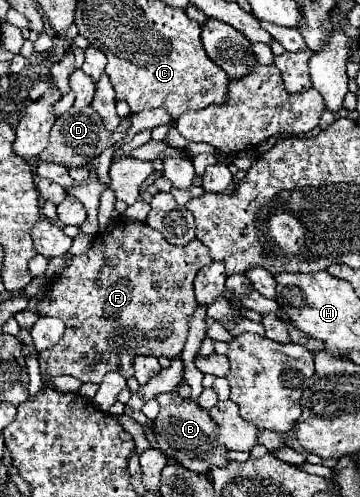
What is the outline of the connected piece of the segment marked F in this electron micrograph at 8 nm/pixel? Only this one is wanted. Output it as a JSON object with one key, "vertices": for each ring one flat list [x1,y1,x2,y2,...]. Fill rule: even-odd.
{"vertices":[[116,219,106,231,98,231,94,235,94,243,84,255,74,257,70,265,60,275,56,275,46,297,36,307,40,317,58,317,66,325,62,339,54,347,40,353,40,373,50,379,58,375,72,375,80,381,100,385,102,377,110,371,118,371,126,379,134,377,132,359,136,355,154,355,168,359,178,357,188,337,190,317,198,305,192,281,196,273,210,261,212,259,206,247,198,239,192,239,188,245,176,247,146,223]]}

